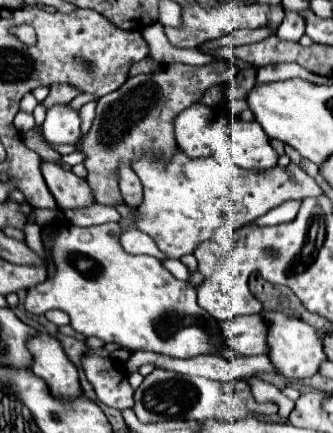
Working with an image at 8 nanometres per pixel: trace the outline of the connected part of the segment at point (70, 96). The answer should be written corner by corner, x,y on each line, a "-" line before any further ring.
56,84
50,86
50,94
48,98
42,102
46,108
54,106
54,104
68,104
72,102
78,94
82,94
82,90
76,90
76,86
64,86
64,84

